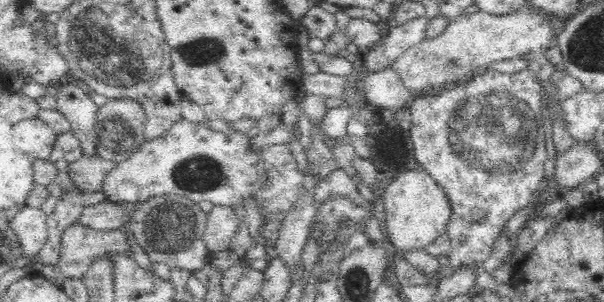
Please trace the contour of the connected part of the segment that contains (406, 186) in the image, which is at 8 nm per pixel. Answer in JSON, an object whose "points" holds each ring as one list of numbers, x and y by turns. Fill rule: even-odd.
{"points":[[418,164,413,170,399,172,396,175,387,184,381,198,384,202,383,210,386,211,386,229,391,250,398,253,409,248,424,249,429,242,433,242,442,232,446,232,447,223,453,214,450,196,446,188]]}

